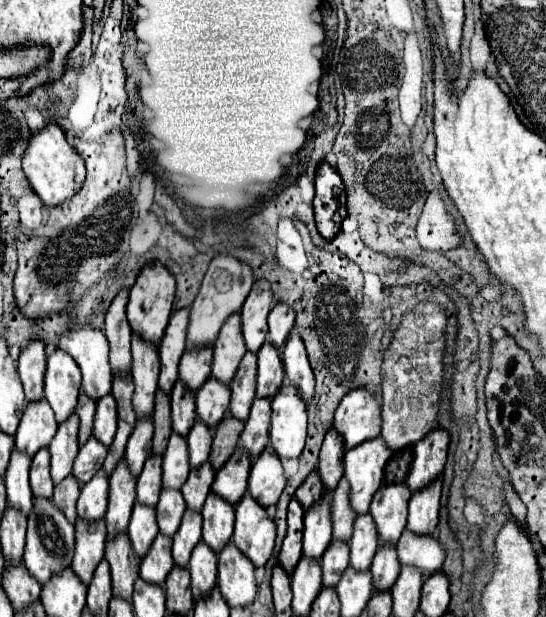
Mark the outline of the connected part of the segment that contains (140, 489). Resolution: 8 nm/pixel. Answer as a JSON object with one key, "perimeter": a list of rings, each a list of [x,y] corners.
{"perimeter":[[[150,456],[136,484],[136,502],[154,508],[162,490],[162,456]]]}

